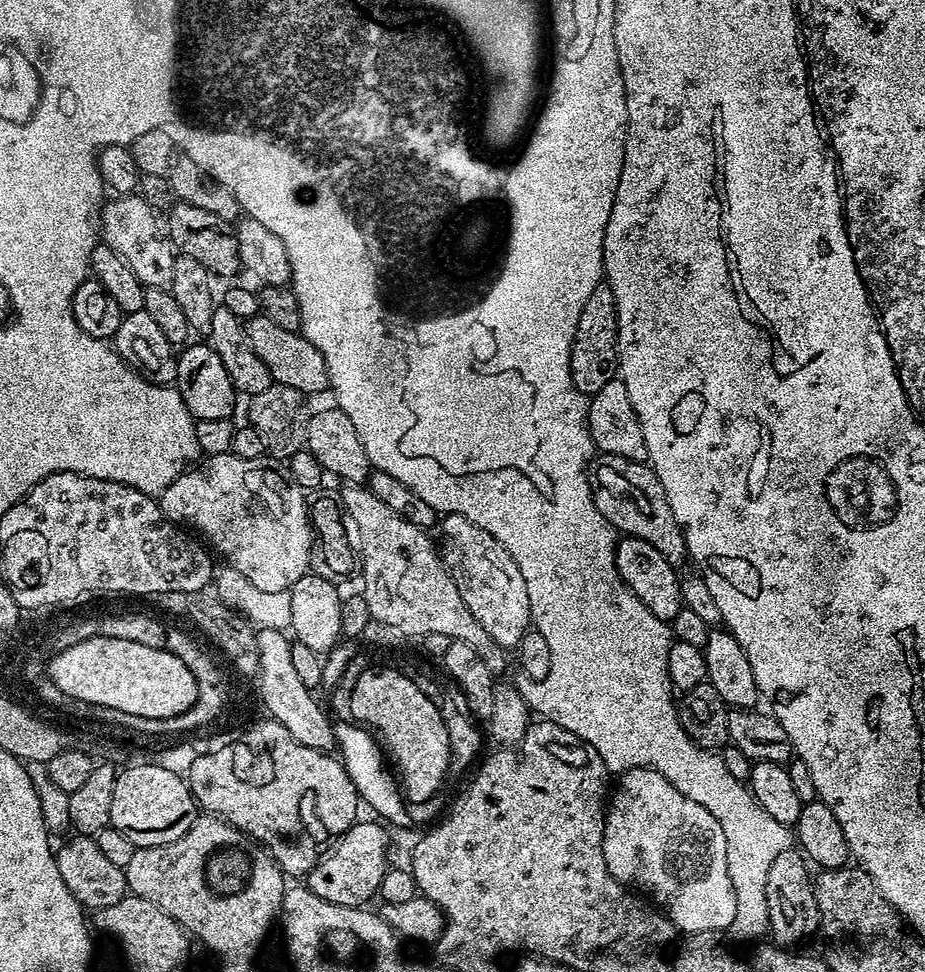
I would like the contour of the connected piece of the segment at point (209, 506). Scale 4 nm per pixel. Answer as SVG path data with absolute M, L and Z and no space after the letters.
M223 452L207 457L182 473L173 484L166 486L164 492L159 493L158 503L166 519L177 526L197 528L201 532L199 535L224 555L223 563L238 570L238 574L246 574L258 590L286 592L291 590L294 582L298 582L298 578L310 572L312 526L310 508L306 500L304 504L304 496L305 489L292 483L292 472L287 463L268 454L258 458L238 458L233 452Z

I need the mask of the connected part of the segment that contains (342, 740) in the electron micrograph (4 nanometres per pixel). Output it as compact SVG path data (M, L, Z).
M348 720L346 722L335 721L332 735L337 751L338 748L340 750L338 754L341 763L347 773L350 774L361 801L367 807L369 805L379 815L377 816L379 819L387 823L392 822L402 828L408 827L412 822L412 818L406 810L407 803L393 771L386 768L388 764L377 739L365 727Z

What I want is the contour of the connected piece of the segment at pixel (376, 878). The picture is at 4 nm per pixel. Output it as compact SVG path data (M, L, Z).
M357 822L349 832L345 832L328 853L310 869L306 877L306 886L318 898L334 902L334 906L359 908L367 905L371 896L375 897L380 890L380 883L388 873L388 832L383 823L363 824Z

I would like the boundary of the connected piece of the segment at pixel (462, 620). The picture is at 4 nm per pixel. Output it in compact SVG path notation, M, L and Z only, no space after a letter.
M350 484L343 490L345 492L339 493L338 499L344 513L346 534L352 540L362 561L362 572L364 568L362 595L366 606L370 606L372 618L378 622L386 622L386 626L398 626L398 630L402 630L408 638L442 634L449 640L470 642L478 658L482 658L482 662L486 662L486 667L492 671L493 677L503 677L500 675L507 670L508 660L510 664L509 653L498 642L494 642L494 638L490 638L486 630L482 630L478 618L474 618L466 602L462 602L462 594L458 594L458 586L454 586L454 578L449 574L433 537L431 540L428 537L431 535L425 529L414 526L414 522L406 522L406 518L394 514L394 510L390 510L390 506L382 502L382 498L374 498L374 494L367 486Z

